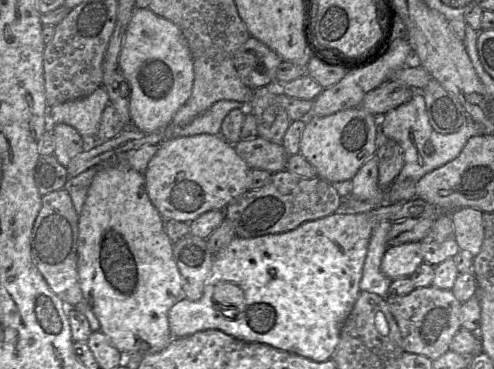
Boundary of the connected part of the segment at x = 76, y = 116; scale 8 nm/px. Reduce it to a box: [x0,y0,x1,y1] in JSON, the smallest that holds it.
[48,85,108,142]

